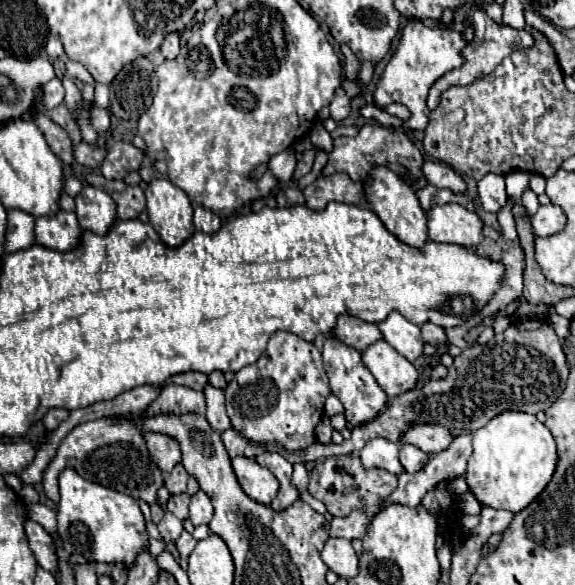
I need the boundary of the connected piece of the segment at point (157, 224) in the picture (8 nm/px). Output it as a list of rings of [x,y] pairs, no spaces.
[[[156,178],[146,188],[146,210],[150,224],[162,244],[176,248],[194,234],[192,204],[188,196],[166,178]]]

